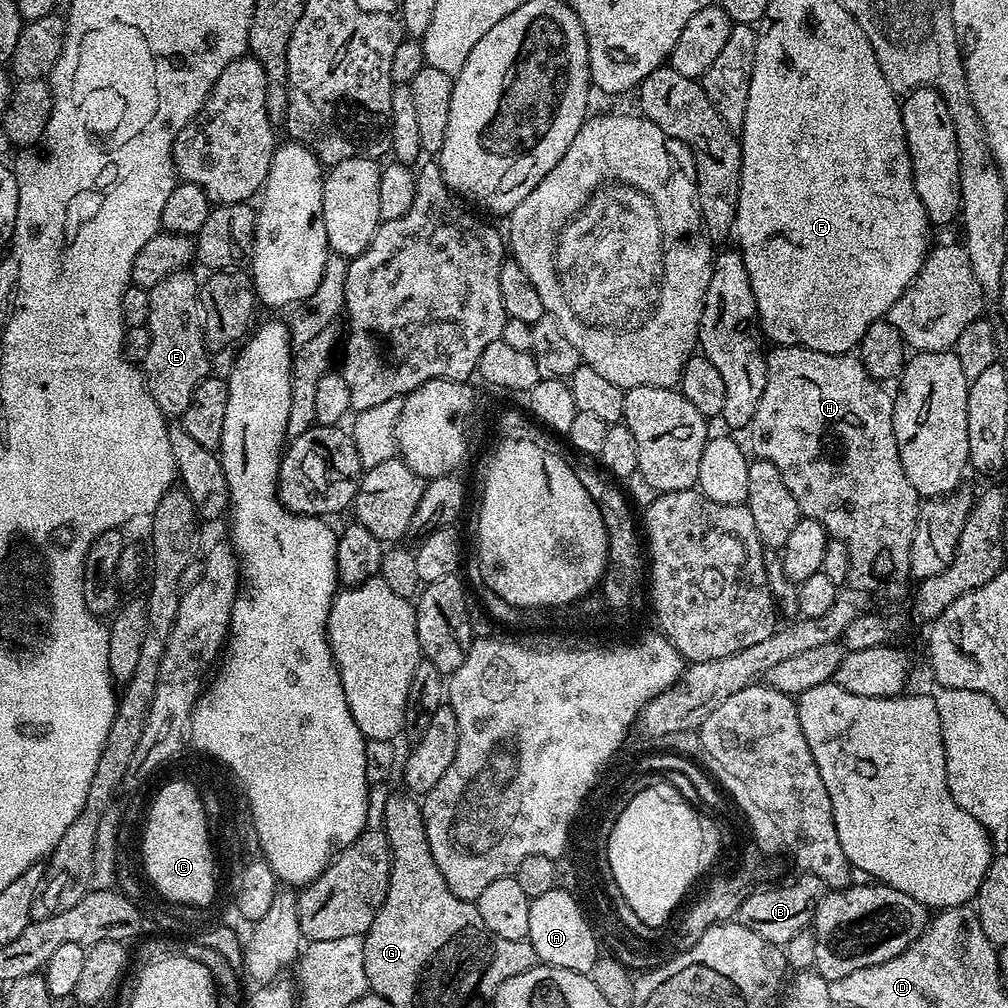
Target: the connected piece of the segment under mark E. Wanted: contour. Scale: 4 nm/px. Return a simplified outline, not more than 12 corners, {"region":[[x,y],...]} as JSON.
{"region":[[188,270],[148,289],[142,371],[164,418],[209,375],[201,285]]}

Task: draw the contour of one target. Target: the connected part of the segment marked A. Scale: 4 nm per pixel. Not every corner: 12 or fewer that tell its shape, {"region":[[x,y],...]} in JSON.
{"region":[[555,887],[531,897],[527,940],[541,965],[591,973],[598,936]]}

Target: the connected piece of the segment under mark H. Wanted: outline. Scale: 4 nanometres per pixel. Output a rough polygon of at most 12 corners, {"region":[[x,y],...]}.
{"region":[[776,346],[750,425],[848,584],[912,576],[922,497],[859,355]]}

